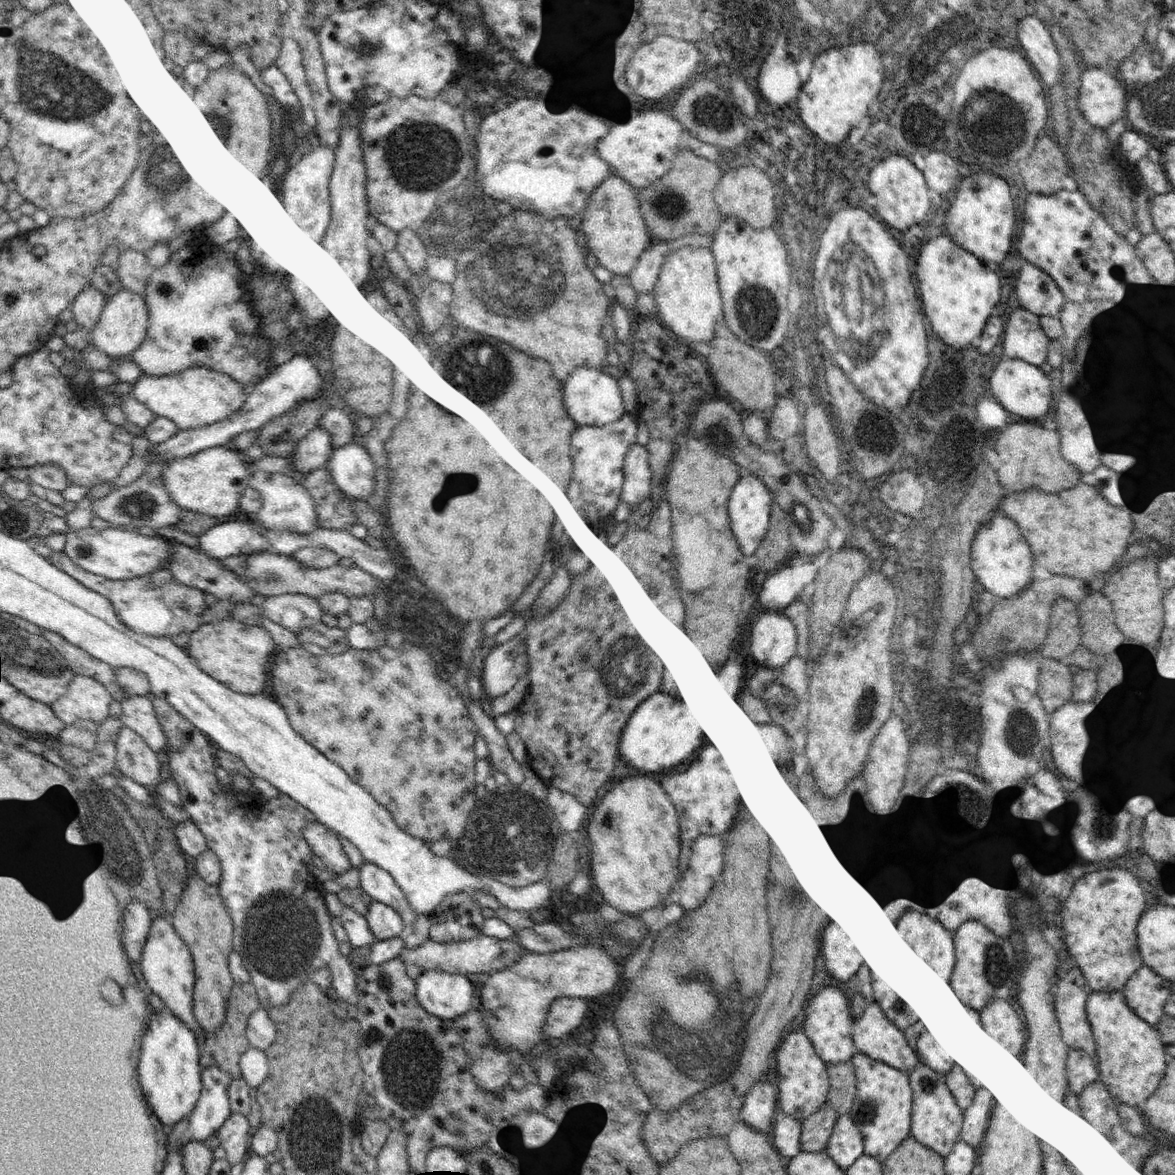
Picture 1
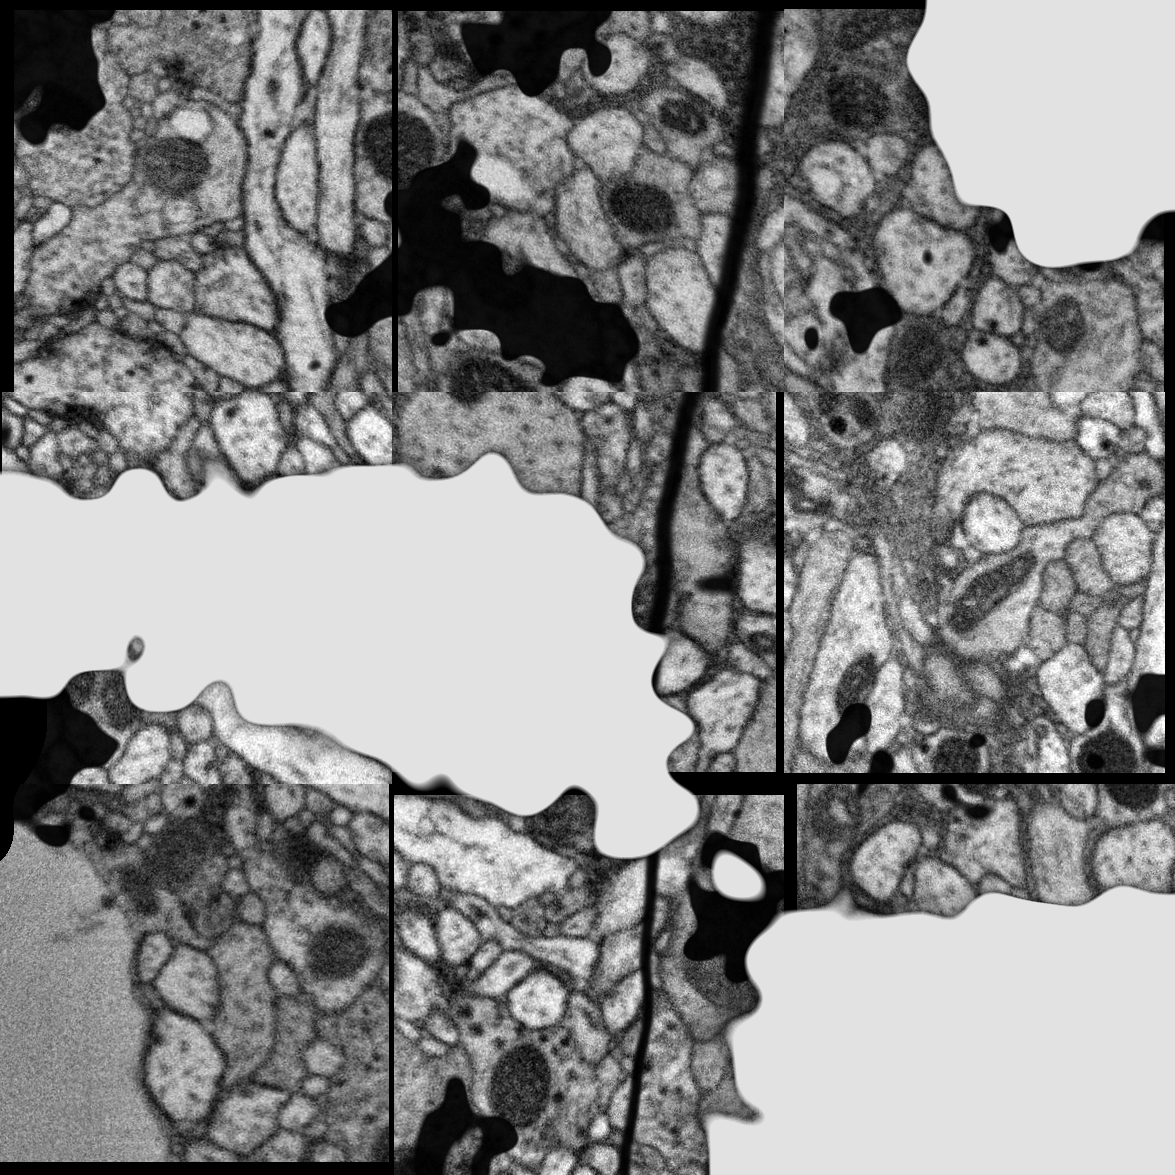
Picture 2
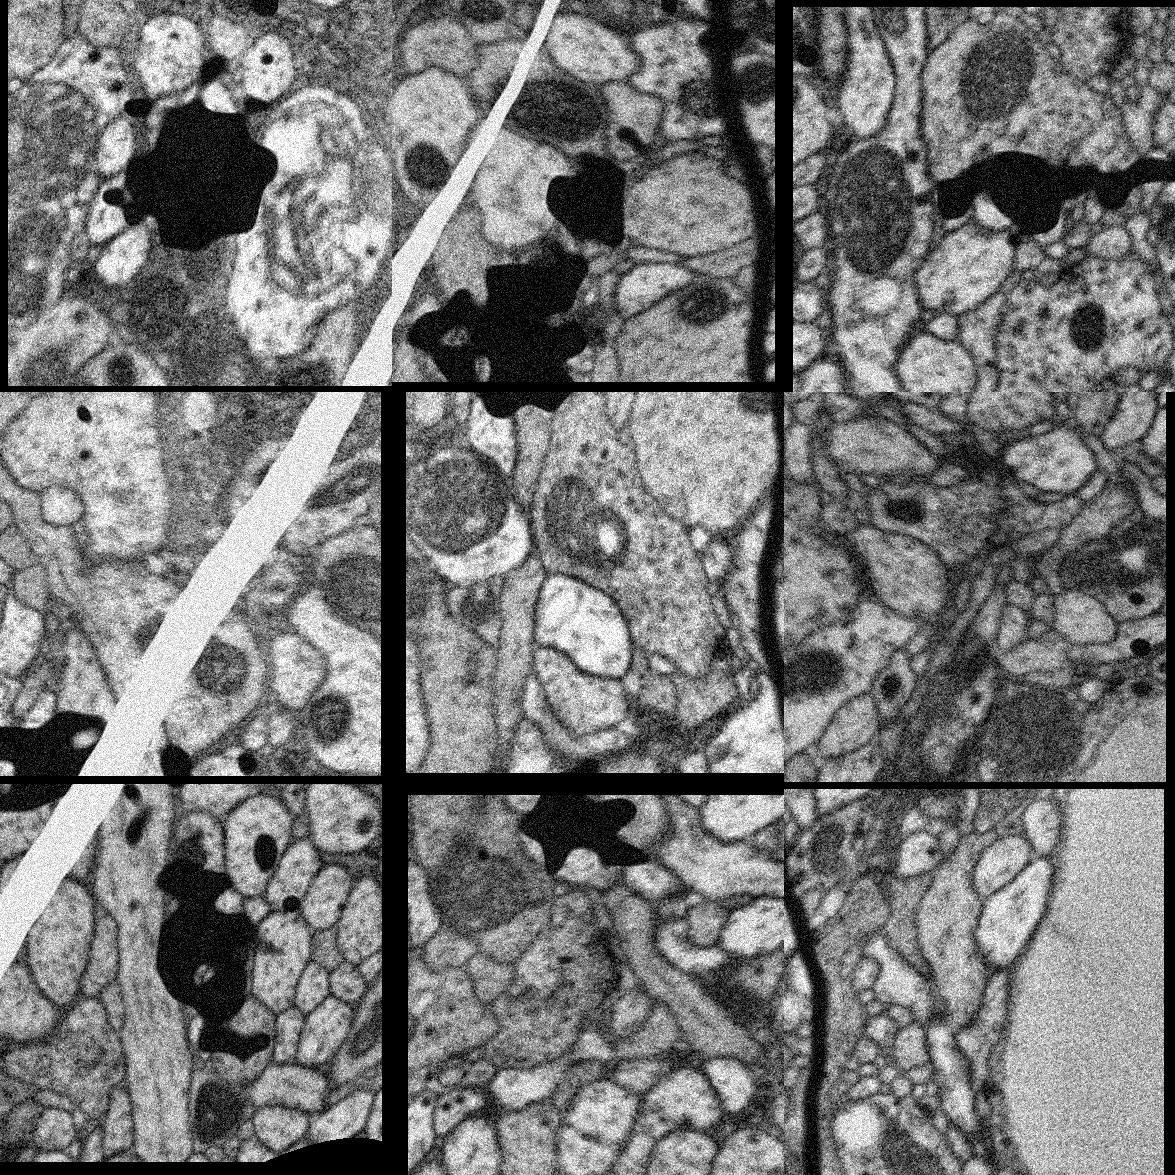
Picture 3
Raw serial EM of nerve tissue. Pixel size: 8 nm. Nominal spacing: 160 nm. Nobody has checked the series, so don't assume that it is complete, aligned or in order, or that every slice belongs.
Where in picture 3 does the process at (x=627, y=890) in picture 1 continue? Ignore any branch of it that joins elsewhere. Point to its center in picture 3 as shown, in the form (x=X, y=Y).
(x=590, y=705)

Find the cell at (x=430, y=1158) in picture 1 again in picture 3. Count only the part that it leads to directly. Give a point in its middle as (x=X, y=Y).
(x=729, y=1076)

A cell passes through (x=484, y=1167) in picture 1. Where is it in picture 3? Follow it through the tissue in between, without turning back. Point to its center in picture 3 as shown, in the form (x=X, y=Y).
(x=637, y=1075)

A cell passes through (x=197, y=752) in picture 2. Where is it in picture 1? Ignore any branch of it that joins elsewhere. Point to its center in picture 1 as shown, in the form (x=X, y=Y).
(x=138, y=716)

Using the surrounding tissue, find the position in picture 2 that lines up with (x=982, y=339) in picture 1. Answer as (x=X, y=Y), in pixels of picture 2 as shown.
(x=949, y=314)

